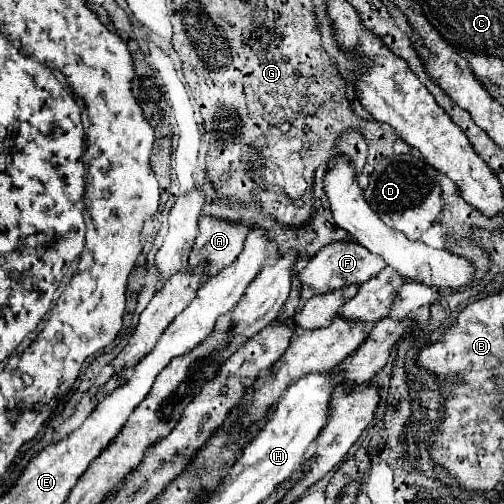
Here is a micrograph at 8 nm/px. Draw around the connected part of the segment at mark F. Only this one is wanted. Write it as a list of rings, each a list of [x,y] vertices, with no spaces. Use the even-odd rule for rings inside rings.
[[[341,240],[341,242],[333,242],[329,246],[323,246],[309,260],[309,264],[299,272],[299,280],[301,280],[303,286],[315,288],[315,294],[323,294],[323,292],[329,292],[329,290],[335,290],[335,288],[343,288],[345,284],[363,284],[369,278],[373,278],[385,266],[387,264],[385,264],[385,260],[381,260],[381,256],[369,252],[359,242]]]

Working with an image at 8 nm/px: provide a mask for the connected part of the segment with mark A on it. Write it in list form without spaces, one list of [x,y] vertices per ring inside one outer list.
[[[199,216],[199,234],[189,256],[189,266],[207,262],[207,276],[221,266],[229,266],[243,250],[243,242],[249,234],[247,222],[233,222],[215,216]]]

